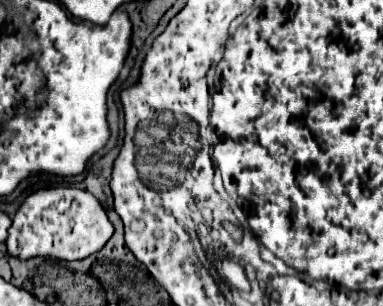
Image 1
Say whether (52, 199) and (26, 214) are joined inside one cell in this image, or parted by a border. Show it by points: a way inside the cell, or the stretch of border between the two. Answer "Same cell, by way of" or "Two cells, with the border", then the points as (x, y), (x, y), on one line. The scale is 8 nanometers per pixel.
Same cell, by way of (37, 208)

